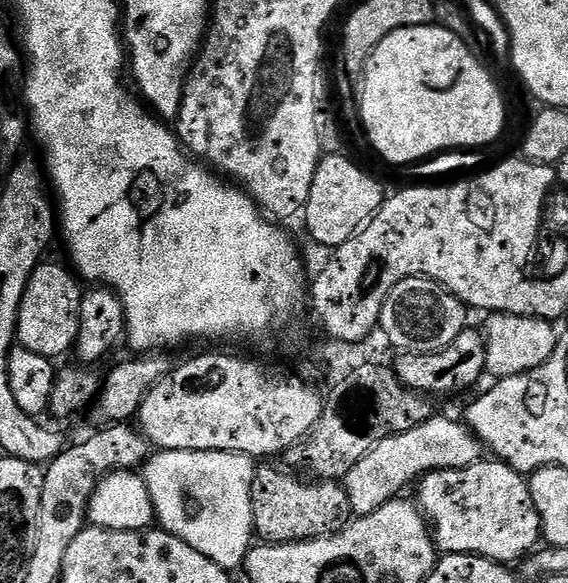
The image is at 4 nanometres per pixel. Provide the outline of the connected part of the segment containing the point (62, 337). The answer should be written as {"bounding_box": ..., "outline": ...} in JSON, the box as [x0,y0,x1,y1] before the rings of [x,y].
{"bounding_box":[17,264,84,358],"outline":[[[39,264],[28,278],[28,286],[18,307],[17,343],[36,354],[51,358],[59,358],[78,343],[80,302],[84,288],[79,277],[63,264]]]}

